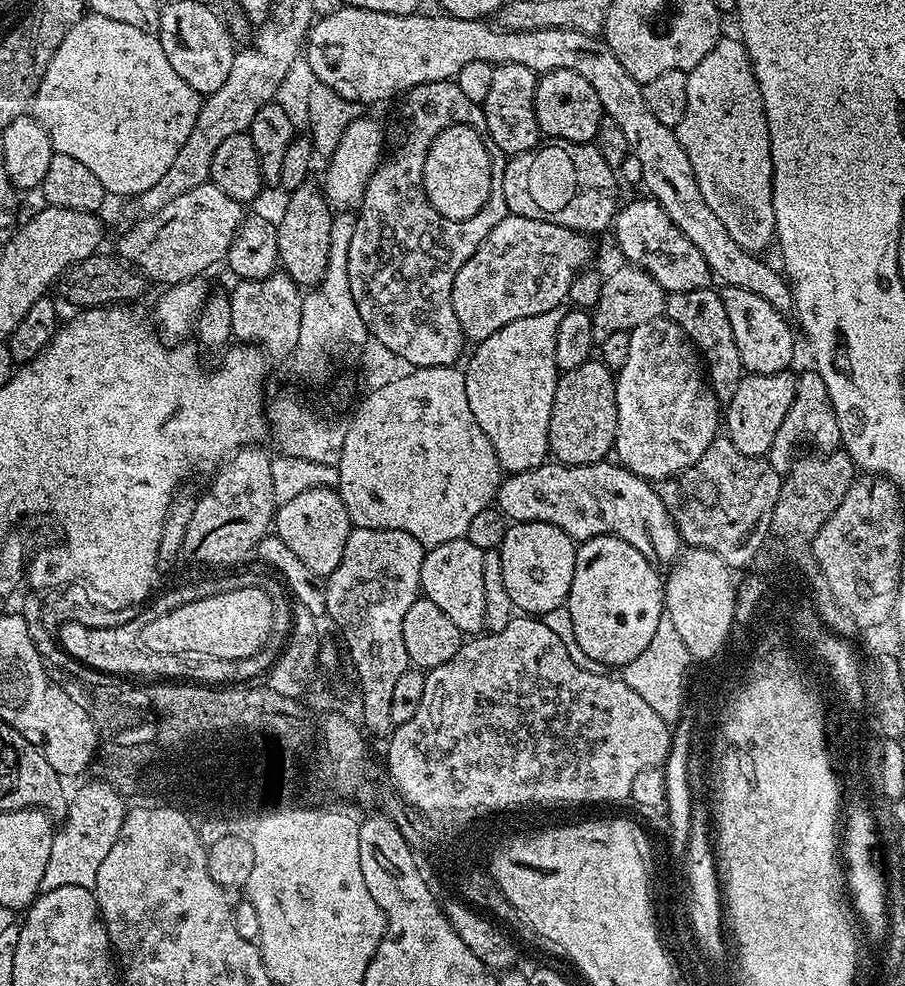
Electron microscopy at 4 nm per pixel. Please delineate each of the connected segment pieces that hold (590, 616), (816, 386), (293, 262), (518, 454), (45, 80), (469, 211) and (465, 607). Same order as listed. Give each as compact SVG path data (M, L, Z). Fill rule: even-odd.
M596 536L577 547L573 584L570 586L566 610L574 622L574 638L585 657L597 660L603 666L623 666L637 658L646 649L658 627L659 618L665 613L664 583L661 573L649 564L630 542L617 536Z
M808 370L796 376L794 402L786 418L782 418L782 426L778 426L778 434L774 434L774 442L770 442L770 450L766 457L768 463L774 466L776 472L787 473L794 463L792 455L803 440L809 440L816 447L813 449L820 454L835 452L841 447L836 411L832 408L828 397L826 382L822 382L822 378L815 370Z
M307 182L298 186L298 190L287 193L286 199L288 205L276 224L279 267L301 289L311 290L318 282L322 282L322 274L326 274L326 258L330 255L330 226L334 212L319 183Z
M563 307L554 310L546 310L546 314L534 314L534 318L518 318L518 322L510 322L510 326L502 326L502 330L498 330L494 334L490 334L490 338L479 341L475 345L476 348L472 352L472 357L468 360L468 368L463 369L466 378L466 402L470 406L470 414L474 414L474 418L478 422L478 426L482 426L482 434L486 434L486 438L490 438L490 442L494 448L496 461L499 462L501 469L505 473L511 474L521 472L522 470L530 470L538 467L539 464L545 463L549 459L548 435L550 434L550 410L554 406L554 390L556 383L560 380L561 373L558 371L554 362L554 338L558 334L558 322L562 322L565 309Z
M86 14L66 34L66 38L62 39L62 44L58 46L57 52L50 58L45 76L42 78L37 92L33 94L30 114L44 127L46 134L50 134L53 152L70 154L70 158L82 162L94 174L94 178L98 178L98 182L102 182L105 193L112 195L113 192L116 196L134 198L139 192L150 190L150 186L157 184L162 178L162 174L166 174L166 170L170 170L170 162L174 162L174 158L178 158L178 150L182 150L182 142L186 142L186 138L190 138L190 130L194 130L194 122L198 118L201 103L201 93L186 86L186 82L182 82L182 78L178 78L174 66L170 66L170 58L166 58L166 54L162 50L159 35L143 32L138 30L138 26L130 26L126 22L114 22L114 18Z
M441 134L434 138L432 148L426 158L424 167L424 179L422 187L425 197L435 198L434 196L445 196L448 200L436 200L434 206L438 214L442 214L451 220L475 221L474 218L488 204L492 192L494 196L494 176L492 180L492 160L484 156L490 152L490 144L487 139L479 135L469 135L468 152L472 157L469 158L468 164L440 164L444 160L444 155L452 148L452 140L448 134Z
M467 538L442 542L438 546L427 549L424 553L422 570L420 571L421 593L454 626L458 626L461 634L480 634L485 631L484 610L486 590L482 587L482 554L484 549L474 546Z

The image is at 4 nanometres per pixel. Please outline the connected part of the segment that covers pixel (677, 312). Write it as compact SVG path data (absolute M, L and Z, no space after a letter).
M715 287L669 292L664 298L664 315L682 326L706 369L706 379L717 400L727 406L730 398L734 398L734 390L738 390L738 382L746 375L746 369L738 354L738 342L734 342L734 330L730 330L730 318L720 292Z

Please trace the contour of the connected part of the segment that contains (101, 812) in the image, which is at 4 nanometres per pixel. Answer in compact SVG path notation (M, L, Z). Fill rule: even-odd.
M103 780L95 781L82 785L67 801L64 826L53 833L49 861L40 883L43 892L70 885L95 889L98 869L117 841L128 809L125 799L113 786Z

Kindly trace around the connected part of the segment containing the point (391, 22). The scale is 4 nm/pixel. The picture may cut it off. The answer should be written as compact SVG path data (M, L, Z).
M347 6L336 8L333 12L326 13L321 20L319 17L308 30L306 41L308 68L316 75L313 77L319 83L330 86L330 90L342 94L342 98L360 106L376 104L379 100L390 99L391 96L399 97L401 94L407 94L414 86L422 86L426 82L451 80L464 66L475 60L493 66L497 64L530 66L530 70L538 74L554 70L574 70L574 74L582 74L582 78L586 78L586 82L594 86L603 115L607 119L609 116L616 123L621 138L632 147L629 148L631 155L636 156L642 165L642 184L643 187L648 187L647 195L657 200L662 210L670 214L674 226L678 226L678 230L682 230L682 234L686 234L686 238L690 238L690 242L698 246L698 251L702 254L702 258L706 258L706 266L710 266L713 277L719 283L721 280L721 285L750 290L758 294L779 312L792 308L792 286L783 271L779 267L771 268L759 255L742 250L742 246L738 246L738 242L730 238L730 230L722 226L722 218L718 218L718 214L710 210L706 198L702 198L702 190L698 190L698 182L694 178L694 166L690 166L690 158L686 158L686 150L682 150L682 142L676 137L675 131L662 126L662 122L658 122L658 118L650 114L640 81L626 74L626 66L622 66L622 62L614 58L614 54L607 48L603 39L569 28L535 28L510 32L499 26L491 28L483 19L463 20L447 14L420 15L395 16Z

